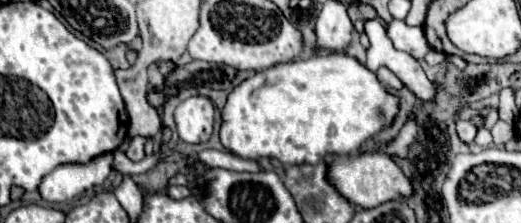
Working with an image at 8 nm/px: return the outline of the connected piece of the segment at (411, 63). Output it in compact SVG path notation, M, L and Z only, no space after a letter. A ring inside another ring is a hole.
M377 18L365 20L365 34L369 36L367 62L365 62L365 66L369 70L377 72L381 66L385 66L405 86L409 86L419 98L425 98L425 100L435 98L437 92L433 90L433 82L429 82L429 78L425 76L421 64L413 56L409 56L393 46L383 24Z

